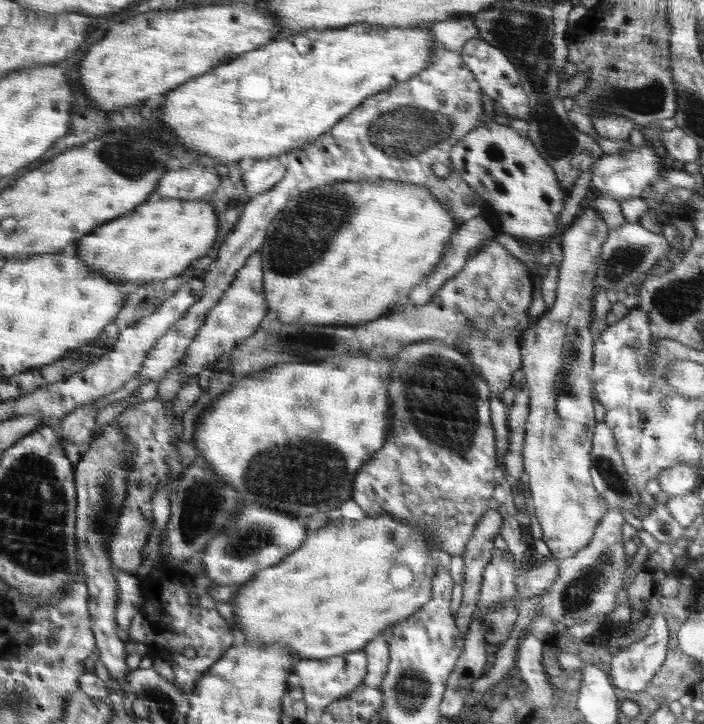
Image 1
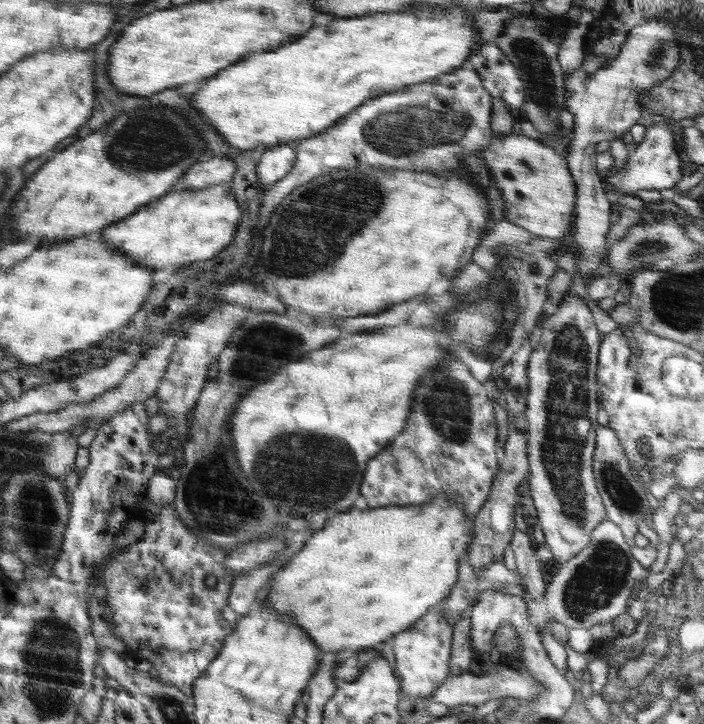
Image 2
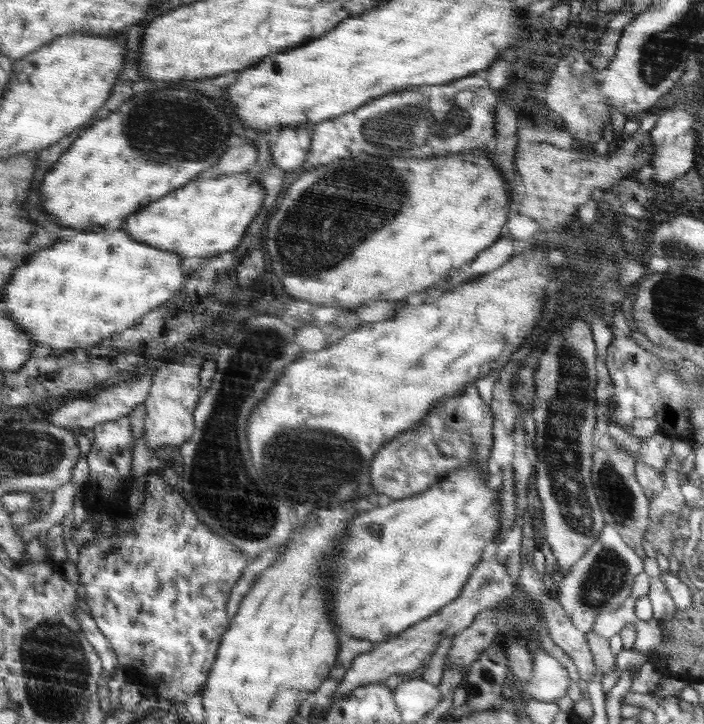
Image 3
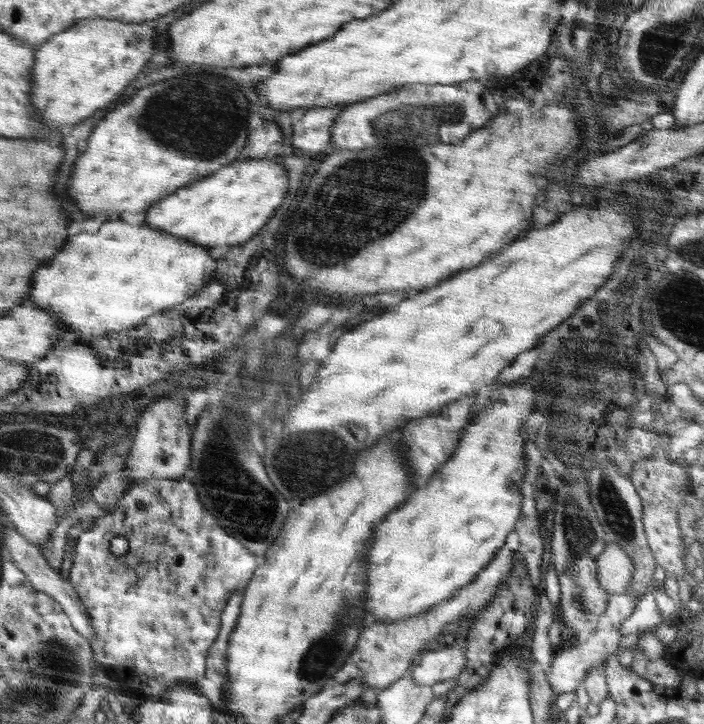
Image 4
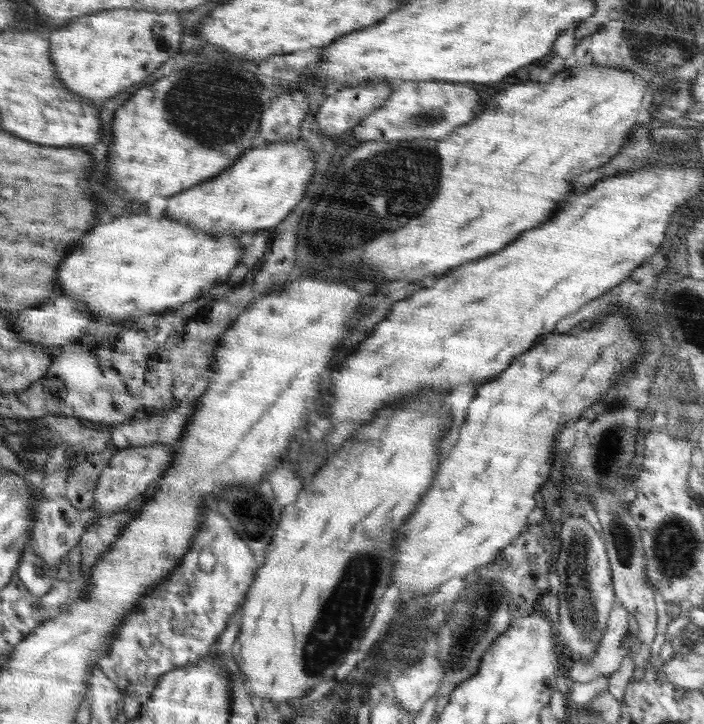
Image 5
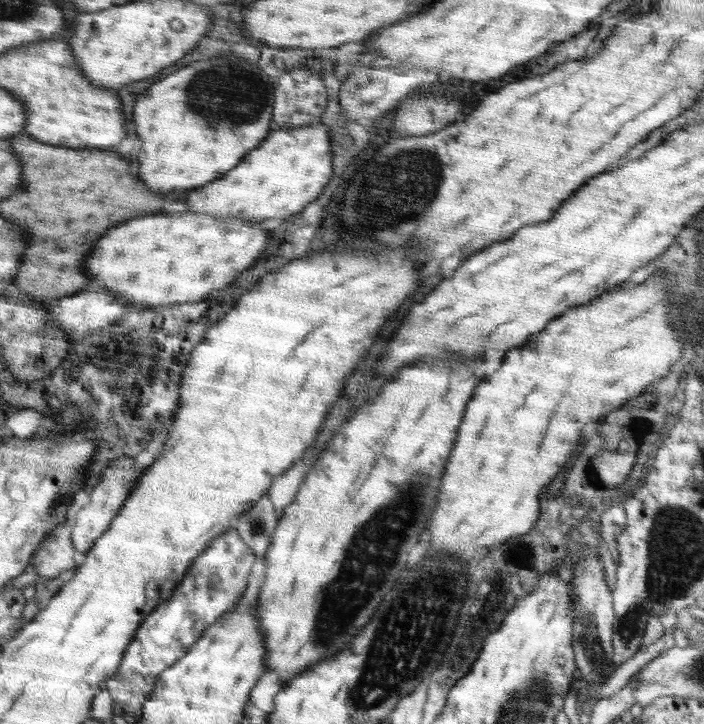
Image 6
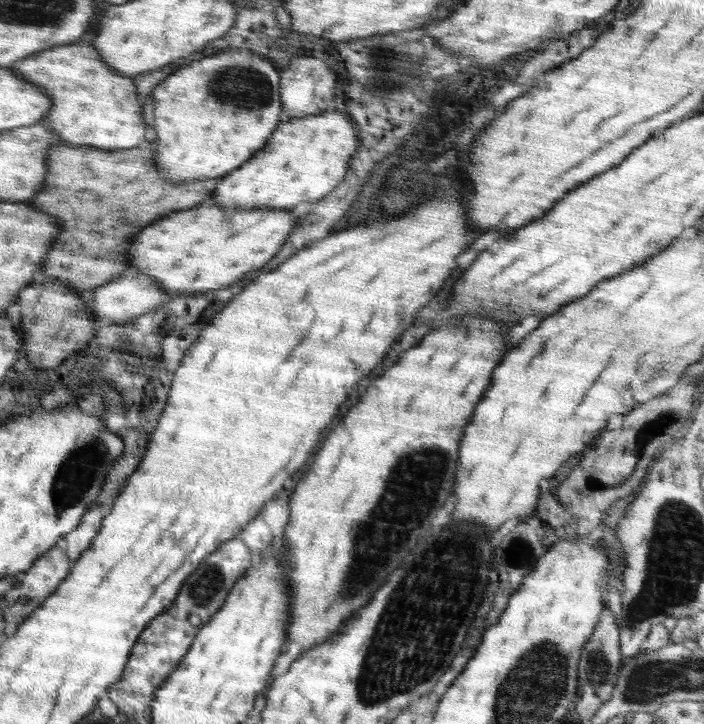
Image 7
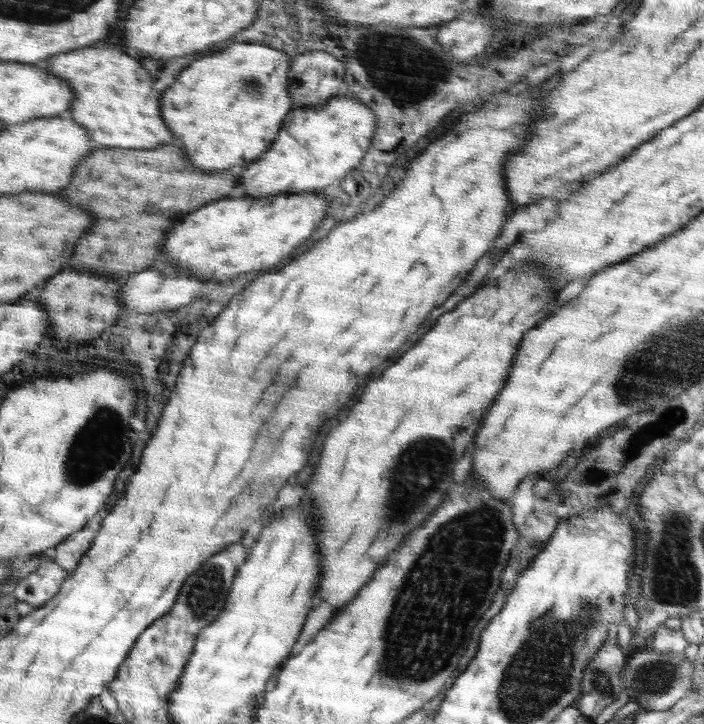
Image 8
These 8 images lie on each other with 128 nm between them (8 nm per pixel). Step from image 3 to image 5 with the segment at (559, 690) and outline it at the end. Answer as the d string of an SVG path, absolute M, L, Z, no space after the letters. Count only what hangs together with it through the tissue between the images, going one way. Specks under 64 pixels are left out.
M615 599L608 618L608 626L606 626L606 632L602 636L601 646L598 647L597 654L588 660L571 656L569 667L572 666L572 668L570 668L570 676L567 676L568 680L573 681L575 685L591 682L602 676L609 677L619 670L622 660L630 655L631 647L637 642L637 636L637 620L632 613L628 612L628 609L624 608L624 605L618 599Z

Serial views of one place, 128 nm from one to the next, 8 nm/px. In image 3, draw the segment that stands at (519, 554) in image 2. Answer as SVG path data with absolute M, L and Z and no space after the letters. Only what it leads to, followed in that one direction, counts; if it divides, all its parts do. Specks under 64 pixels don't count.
M521 556L519 580L521 581L523 590L530 595L532 599L538 602L542 618L546 621L548 632L550 632L550 638L552 638L554 644L562 648L572 659L574 666L576 666L576 670L580 674L580 679L586 681L586 683L590 683L594 679L597 668L594 665L593 655L587 644L587 633L578 630L572 625L570 617L566 615L566 611L564 611L564 608L562 608L562 605L558 603L555 595L552 593L551 583L548 581L547 577L538 574L534 566L534 558Z

